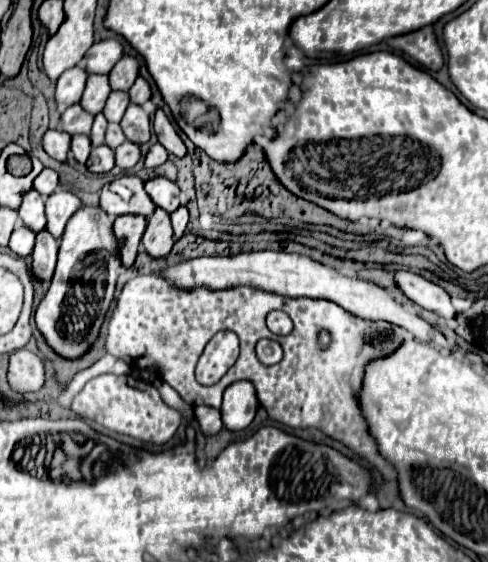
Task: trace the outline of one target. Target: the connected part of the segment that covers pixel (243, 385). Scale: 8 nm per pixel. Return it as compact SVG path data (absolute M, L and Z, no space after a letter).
M237 380L231 386L227 386L223 394L223 426L227 430L243 430L251 424L255 418L255 412L259 408L259 398L255 392L253 382L249 380Z

